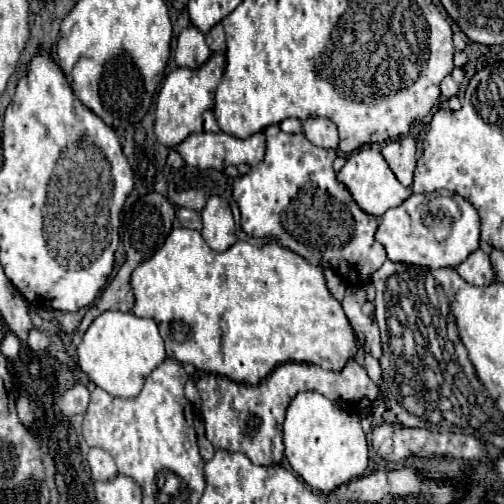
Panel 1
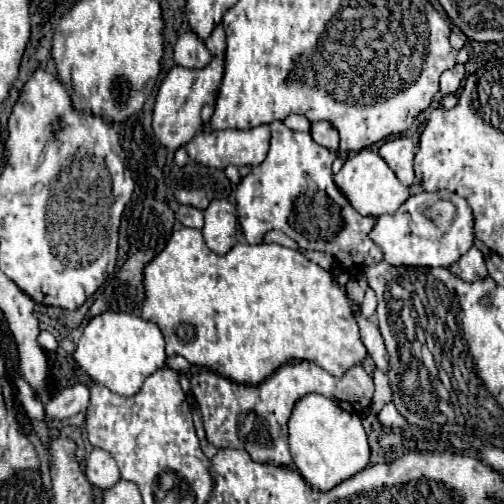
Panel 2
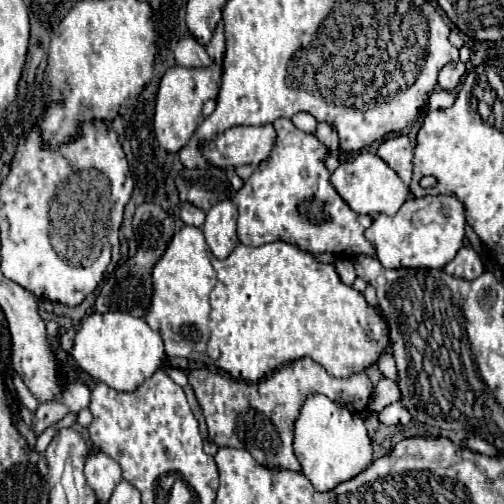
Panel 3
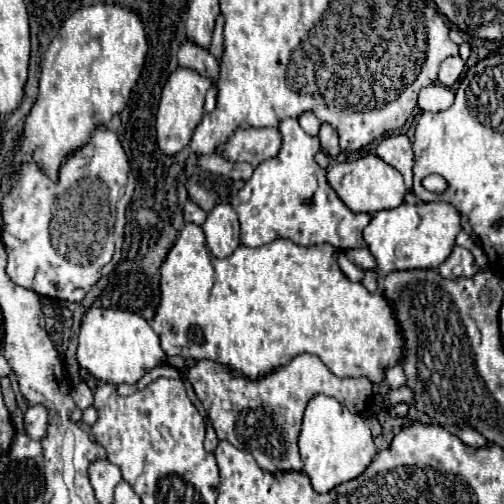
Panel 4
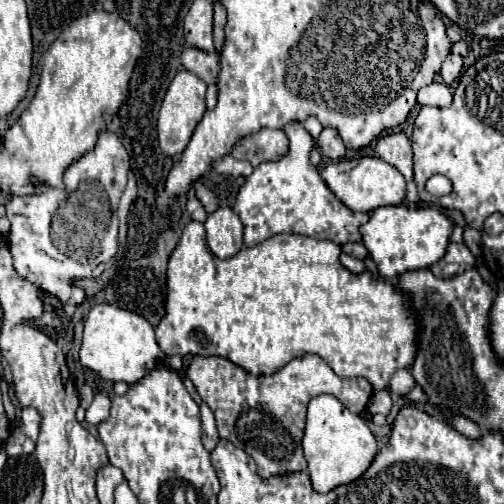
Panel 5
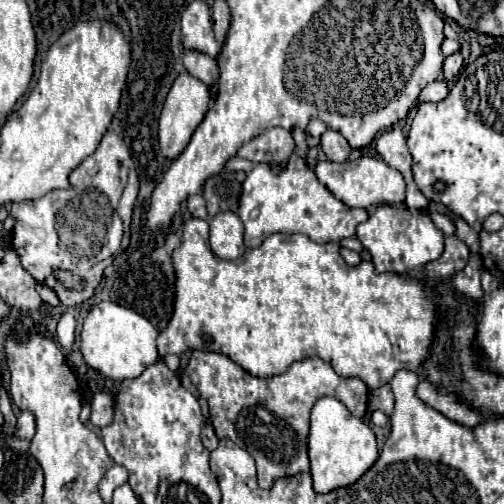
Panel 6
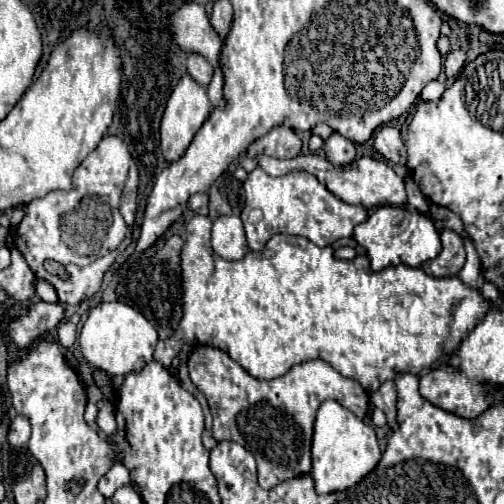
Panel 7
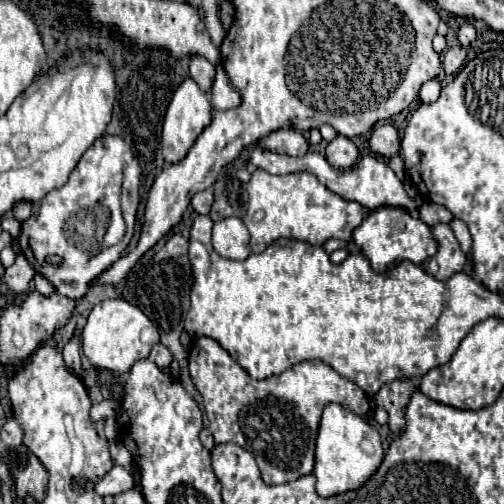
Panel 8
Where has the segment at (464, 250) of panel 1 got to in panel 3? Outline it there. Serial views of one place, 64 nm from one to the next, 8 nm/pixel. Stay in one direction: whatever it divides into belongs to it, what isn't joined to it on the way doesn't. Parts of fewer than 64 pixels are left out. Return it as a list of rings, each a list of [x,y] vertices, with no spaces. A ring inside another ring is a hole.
[[[452,194],[410,198],[394,216],[378,214],[366,230],[384,268],[442,268],[456,258],[466,240],[466,208]]]

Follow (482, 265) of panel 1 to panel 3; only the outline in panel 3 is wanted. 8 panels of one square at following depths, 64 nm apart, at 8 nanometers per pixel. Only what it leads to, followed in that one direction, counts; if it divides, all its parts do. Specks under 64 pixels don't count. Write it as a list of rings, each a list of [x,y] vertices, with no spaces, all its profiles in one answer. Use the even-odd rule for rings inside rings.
[[[468,246],[468,248],[462,248],[458,256],[444,266],[444,272],[464,280],[476,280],[484,272],[484,266],[478,252],[472,246]]]

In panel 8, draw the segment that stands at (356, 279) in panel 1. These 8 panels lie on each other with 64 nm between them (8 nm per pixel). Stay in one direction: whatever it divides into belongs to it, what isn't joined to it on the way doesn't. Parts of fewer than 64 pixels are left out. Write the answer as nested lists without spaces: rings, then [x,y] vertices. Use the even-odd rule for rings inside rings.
[[[258,168],[252,174],[246,190],[250,202],[242,220],[250,232],[252,252],[262,252],[278,238],[304,240],[312,246],[322,246],[330,238],[350,240],[354,228],[364,220],[364,208],[360,204],[342,200],[308,172],[272,176]]]

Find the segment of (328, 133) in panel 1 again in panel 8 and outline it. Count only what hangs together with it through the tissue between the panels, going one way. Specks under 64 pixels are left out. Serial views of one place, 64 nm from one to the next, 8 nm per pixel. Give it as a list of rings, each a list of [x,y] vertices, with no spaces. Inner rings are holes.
[[[336,136],[332,142],[328,142],[326,146],[326,160],[338,168],[338,170],[344,170],[344,168],[350,168],[356,160],[358,160],[358,150],[354,146],[354,142],[346,136]]]

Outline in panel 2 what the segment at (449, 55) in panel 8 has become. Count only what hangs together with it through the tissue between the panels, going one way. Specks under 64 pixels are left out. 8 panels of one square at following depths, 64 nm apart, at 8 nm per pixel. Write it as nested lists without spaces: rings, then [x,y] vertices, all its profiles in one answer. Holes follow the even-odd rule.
[[[456,64],[452,70],[444,72],[440,76],[440,90],[442,90],[442,94],[456,94],[458,88],[460,88],[462,78],[464,78],[464,66],[462,64]]]

